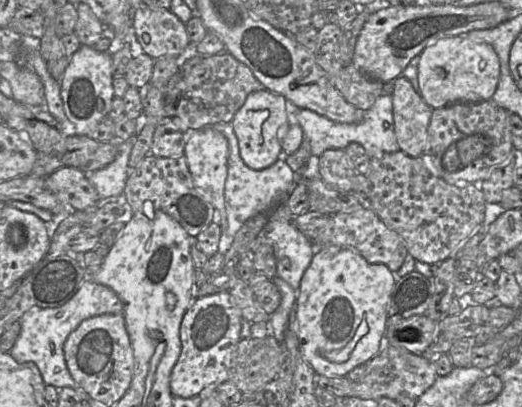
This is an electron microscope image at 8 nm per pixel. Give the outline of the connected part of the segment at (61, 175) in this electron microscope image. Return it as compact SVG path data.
M63 167L46 178L47 186L59 200L73 211L82 211L96 206L97 192L86 173L72 167Z

